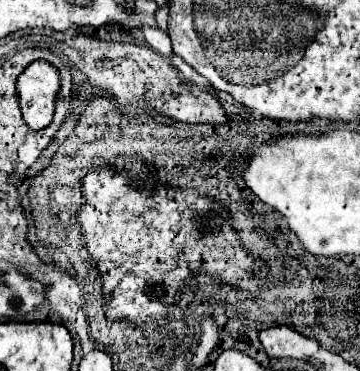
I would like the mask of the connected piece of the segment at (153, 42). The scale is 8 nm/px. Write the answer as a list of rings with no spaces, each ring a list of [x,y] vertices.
[[[143,27],[141,31],[143,31],[143,35],[145,35],[147,43],[149,43],[153,49],[157,49],[157,51],[159,51],[159,55],[163,55],[163,57],[167,57],[167,59],[171,59],[171,57],[173,57],[171,39],[169,39],[169,35],[167,35],[167,33],[159,31],[157,27]]]

